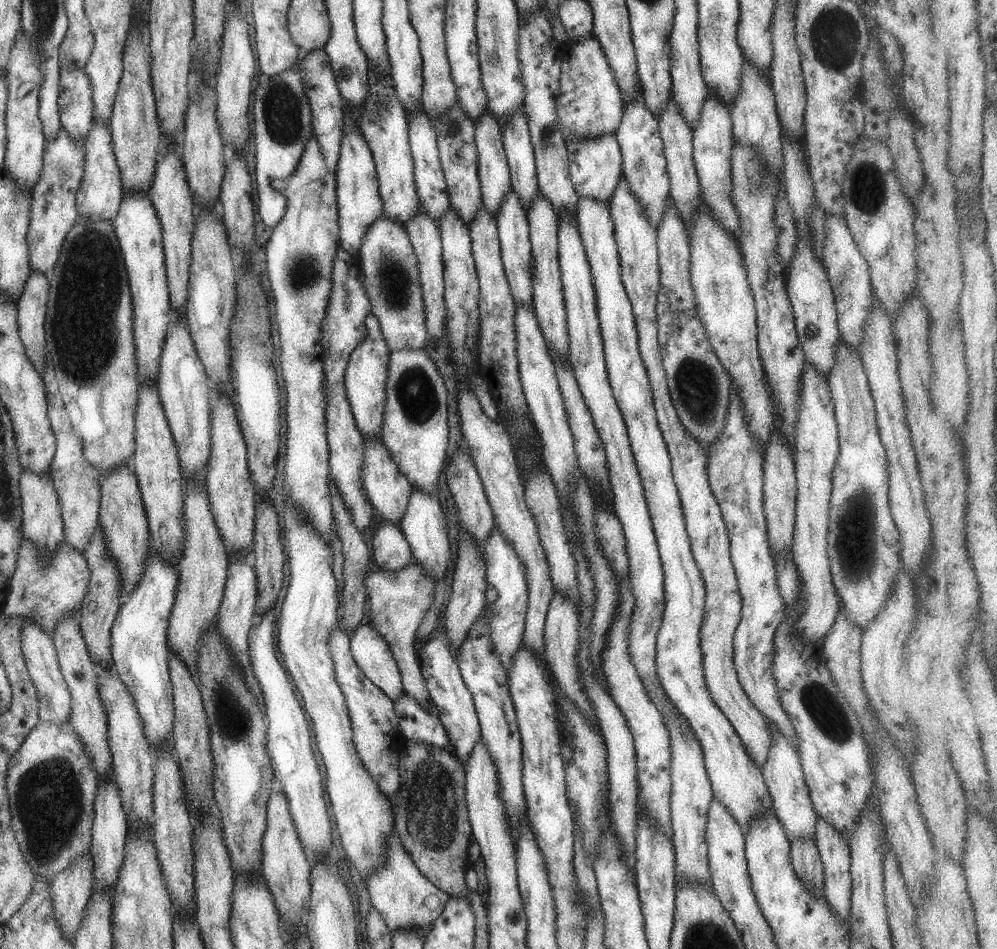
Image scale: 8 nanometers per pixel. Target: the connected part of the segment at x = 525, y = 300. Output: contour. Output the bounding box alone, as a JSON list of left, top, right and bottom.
[495,189,532,307]

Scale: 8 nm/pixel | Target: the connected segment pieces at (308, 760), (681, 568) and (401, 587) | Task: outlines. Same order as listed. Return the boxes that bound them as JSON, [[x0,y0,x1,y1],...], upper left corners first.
[[247,609,331,866],[575,197,772,836],[363,561,435,710]]

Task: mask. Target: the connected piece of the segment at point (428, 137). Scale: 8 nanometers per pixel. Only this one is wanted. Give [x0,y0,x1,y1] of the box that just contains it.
[406,108,450,224]

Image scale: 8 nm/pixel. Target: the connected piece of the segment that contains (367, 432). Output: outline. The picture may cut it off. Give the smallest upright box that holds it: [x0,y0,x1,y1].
[343,313,390,440]

